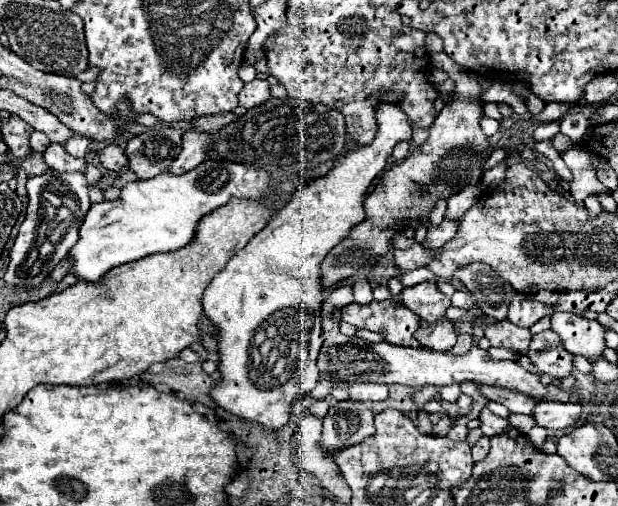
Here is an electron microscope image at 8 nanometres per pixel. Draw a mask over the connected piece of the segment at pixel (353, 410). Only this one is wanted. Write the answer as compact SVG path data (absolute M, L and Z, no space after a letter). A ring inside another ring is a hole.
M338 401L326 417L320 445L326 451L360 443L374 433L374 413L362 401Z

